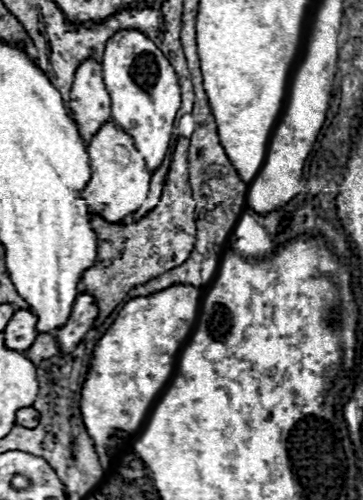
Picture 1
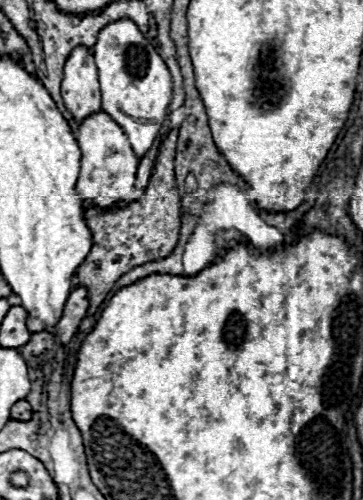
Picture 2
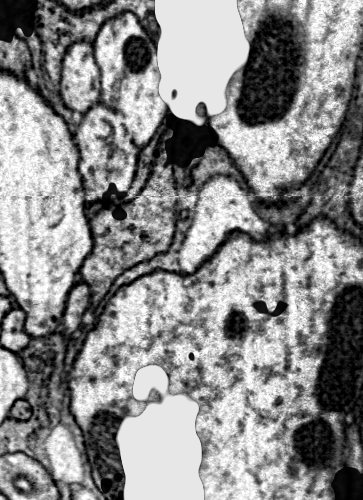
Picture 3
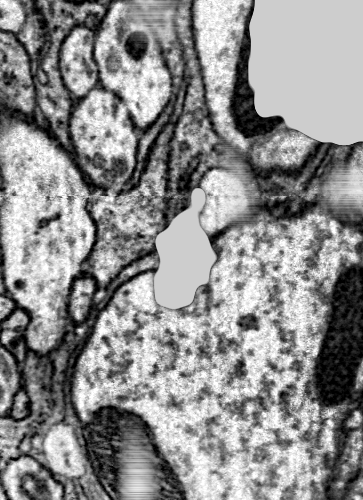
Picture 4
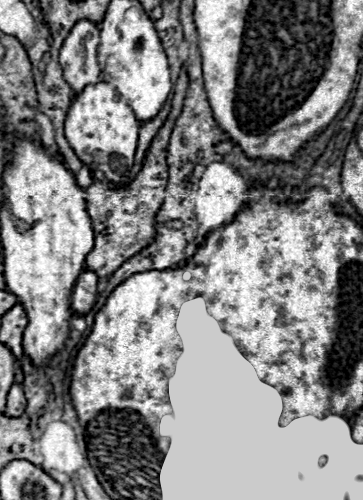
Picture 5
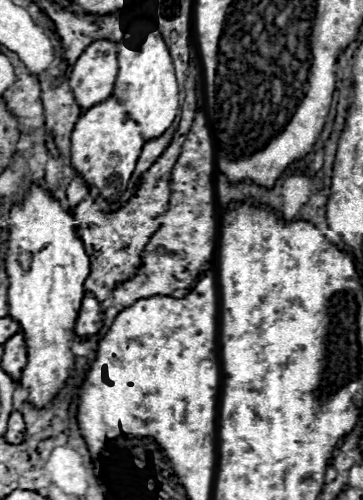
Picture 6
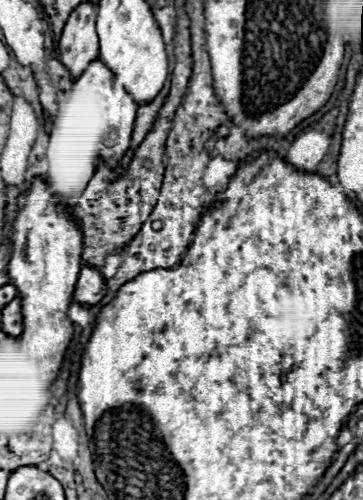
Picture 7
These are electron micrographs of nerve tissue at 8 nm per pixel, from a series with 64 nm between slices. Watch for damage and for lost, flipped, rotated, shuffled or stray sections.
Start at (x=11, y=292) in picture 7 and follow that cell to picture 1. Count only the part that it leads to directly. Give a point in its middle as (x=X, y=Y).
(x=1, y=315)

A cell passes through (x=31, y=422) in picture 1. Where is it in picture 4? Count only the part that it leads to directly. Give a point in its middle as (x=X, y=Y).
(x=21, y=404)

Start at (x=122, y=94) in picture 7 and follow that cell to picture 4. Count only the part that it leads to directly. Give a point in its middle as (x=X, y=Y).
(x=106, y=140)

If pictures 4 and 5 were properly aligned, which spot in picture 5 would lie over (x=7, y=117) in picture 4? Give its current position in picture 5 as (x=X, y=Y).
(x=7, y=120)

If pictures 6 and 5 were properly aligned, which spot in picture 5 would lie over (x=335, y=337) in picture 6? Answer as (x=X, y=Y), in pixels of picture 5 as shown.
(x=349, y=307)

